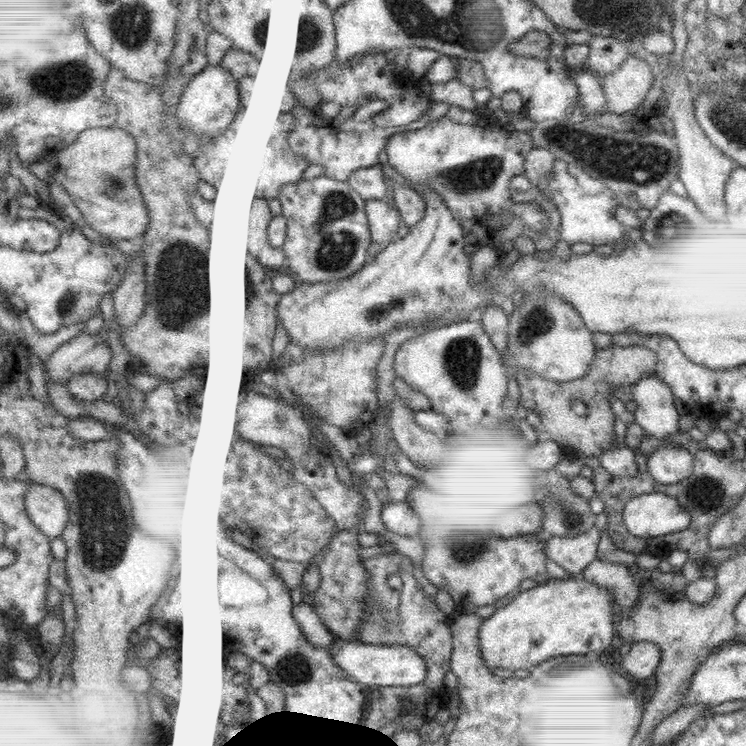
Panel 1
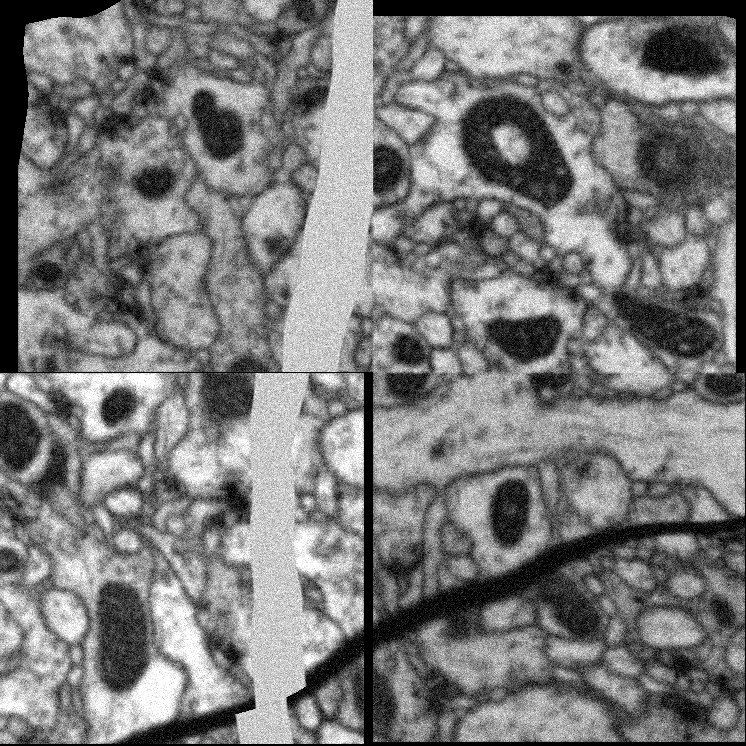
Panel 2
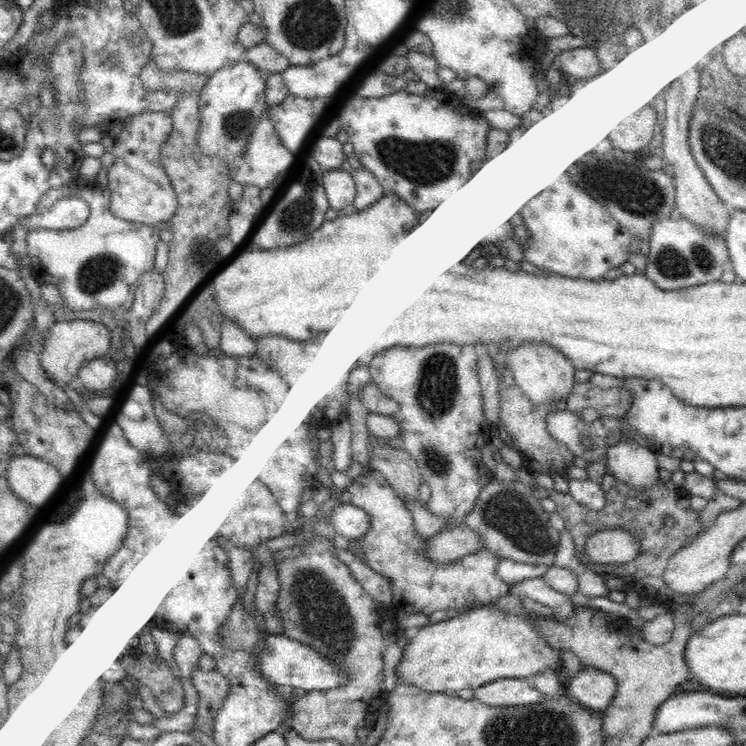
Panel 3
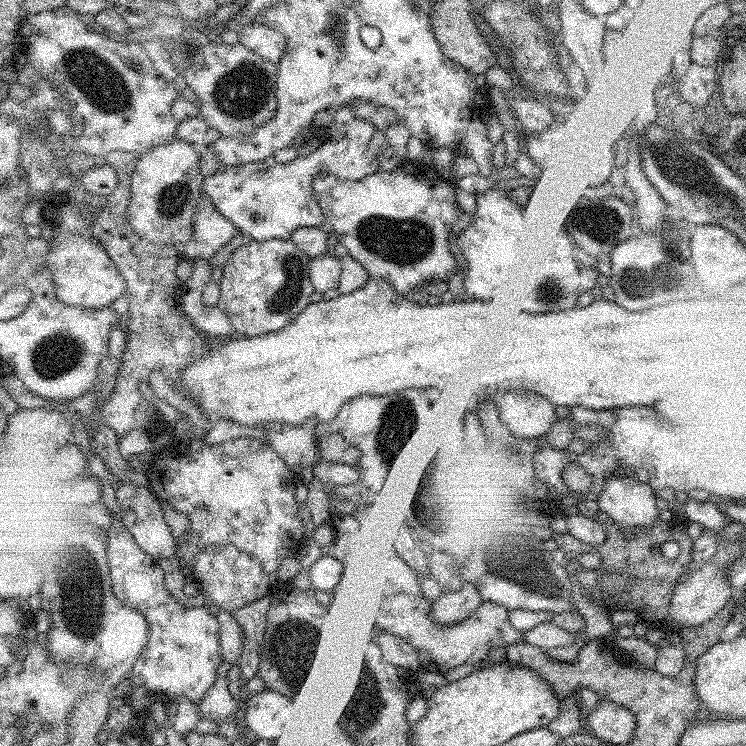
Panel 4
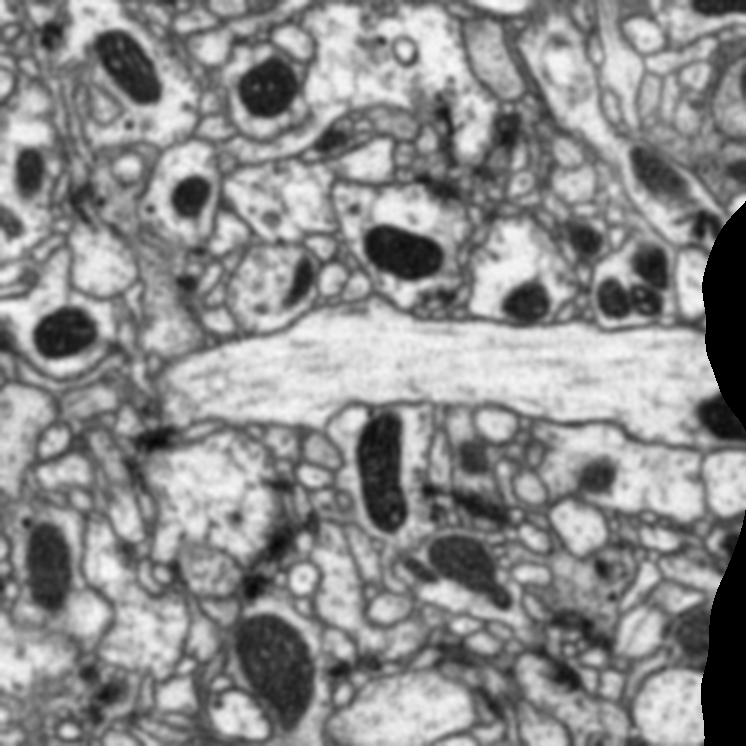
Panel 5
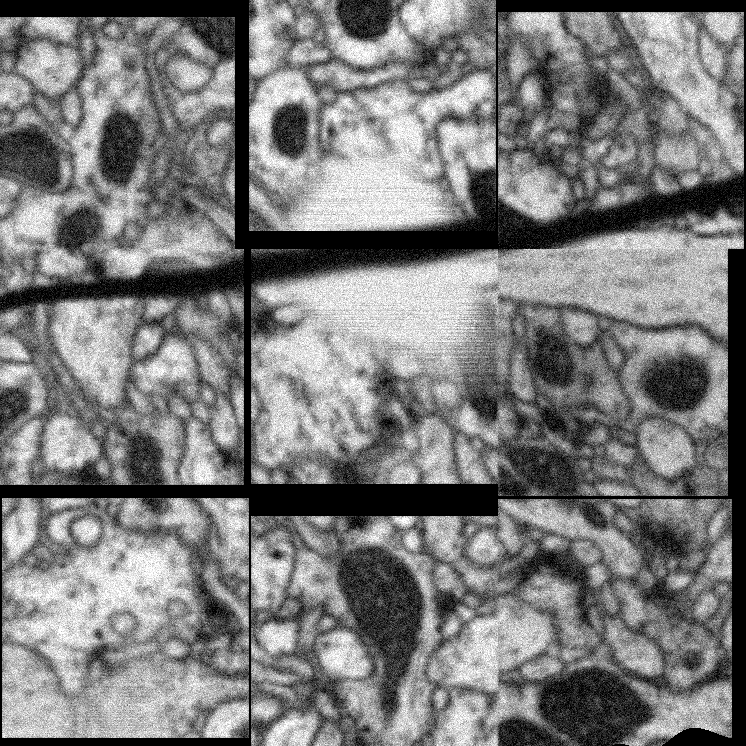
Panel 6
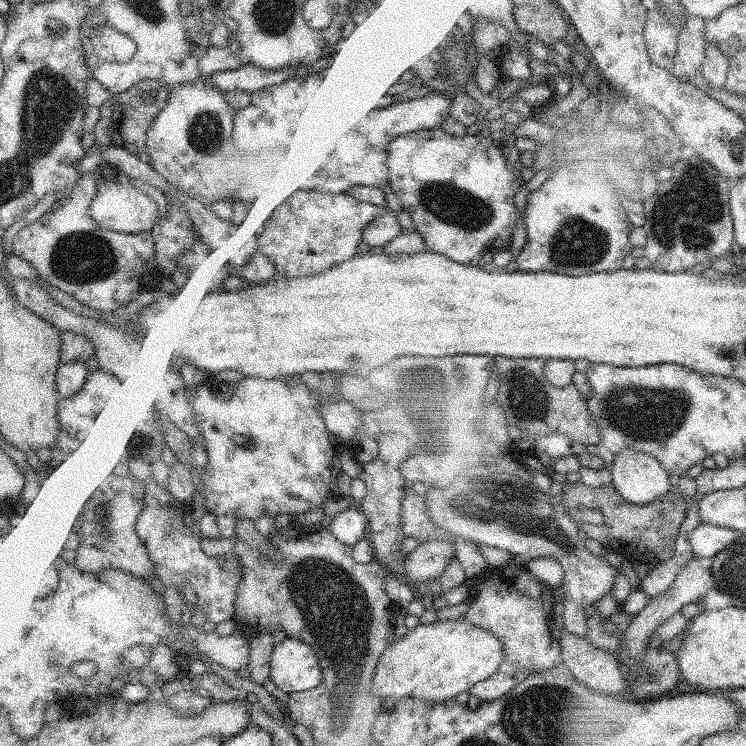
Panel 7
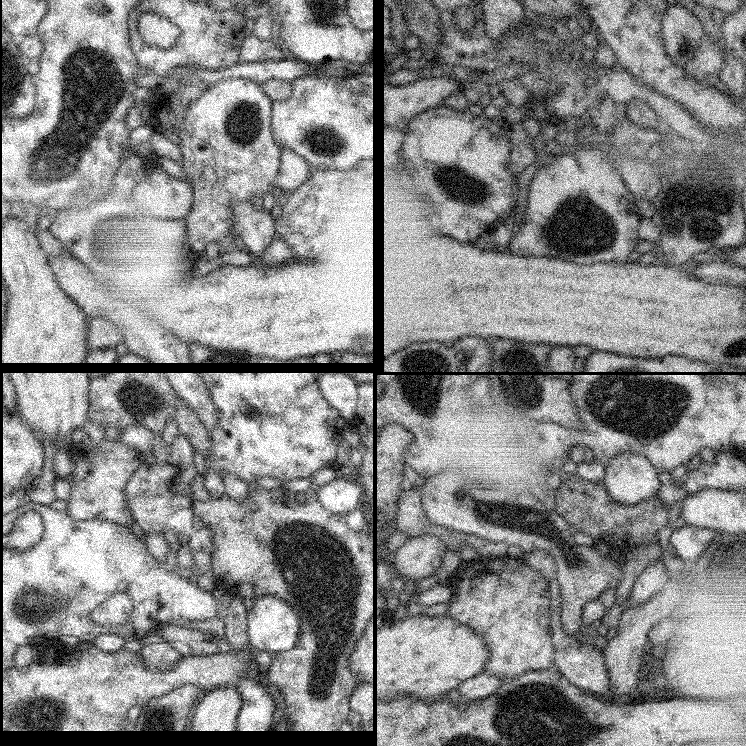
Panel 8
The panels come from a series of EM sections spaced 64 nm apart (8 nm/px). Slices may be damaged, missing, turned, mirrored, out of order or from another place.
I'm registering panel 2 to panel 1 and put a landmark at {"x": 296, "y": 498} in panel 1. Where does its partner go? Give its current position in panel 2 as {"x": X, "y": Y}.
{"x": 329, "y": 632}

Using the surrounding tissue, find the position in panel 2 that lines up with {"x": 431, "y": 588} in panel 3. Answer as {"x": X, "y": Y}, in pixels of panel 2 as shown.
{"x": 472, "y": 666}

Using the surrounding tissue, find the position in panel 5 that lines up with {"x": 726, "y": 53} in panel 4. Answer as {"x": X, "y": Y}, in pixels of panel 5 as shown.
{"x": 719, "y": 79}

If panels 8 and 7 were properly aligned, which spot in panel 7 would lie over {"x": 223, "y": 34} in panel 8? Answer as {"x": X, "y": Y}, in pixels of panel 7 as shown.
{"x": 179, "y": 46}

